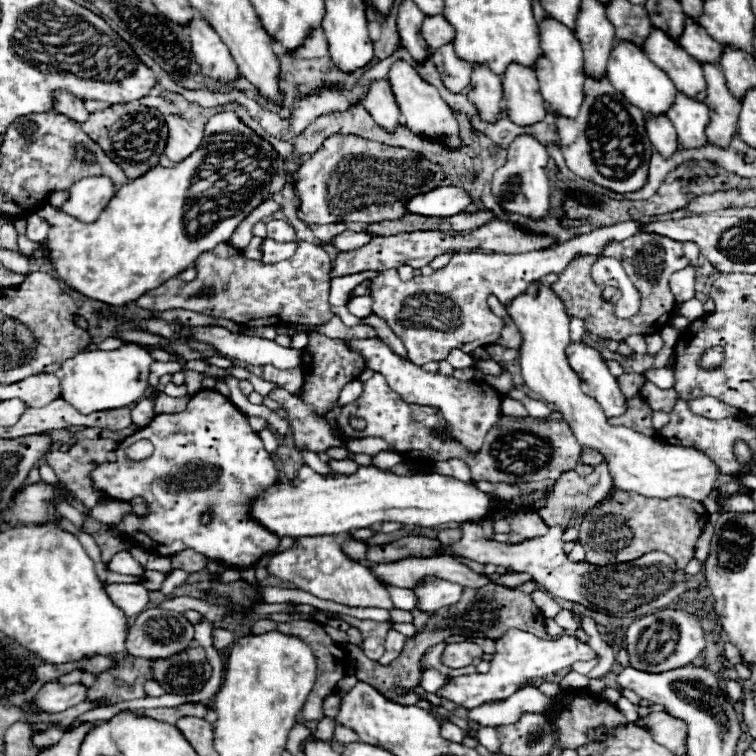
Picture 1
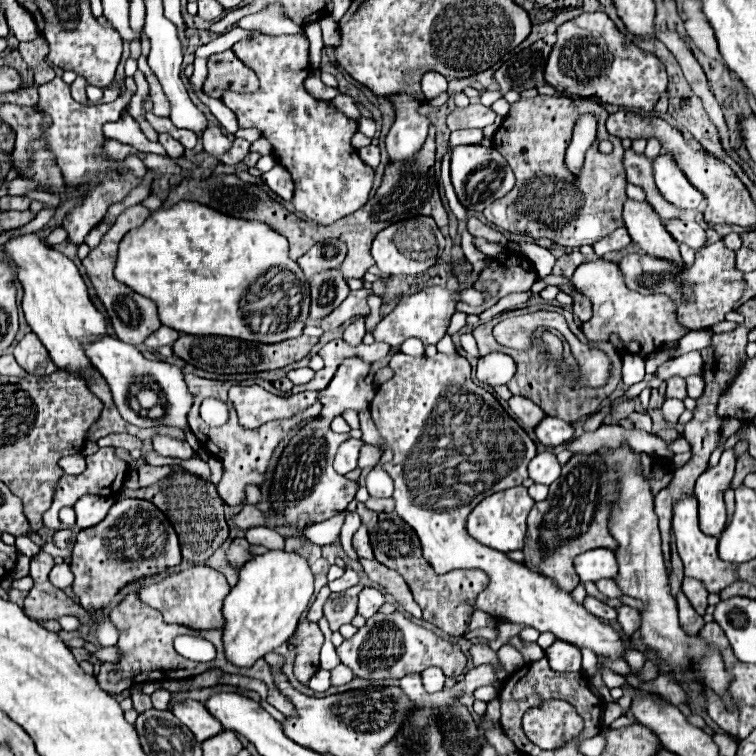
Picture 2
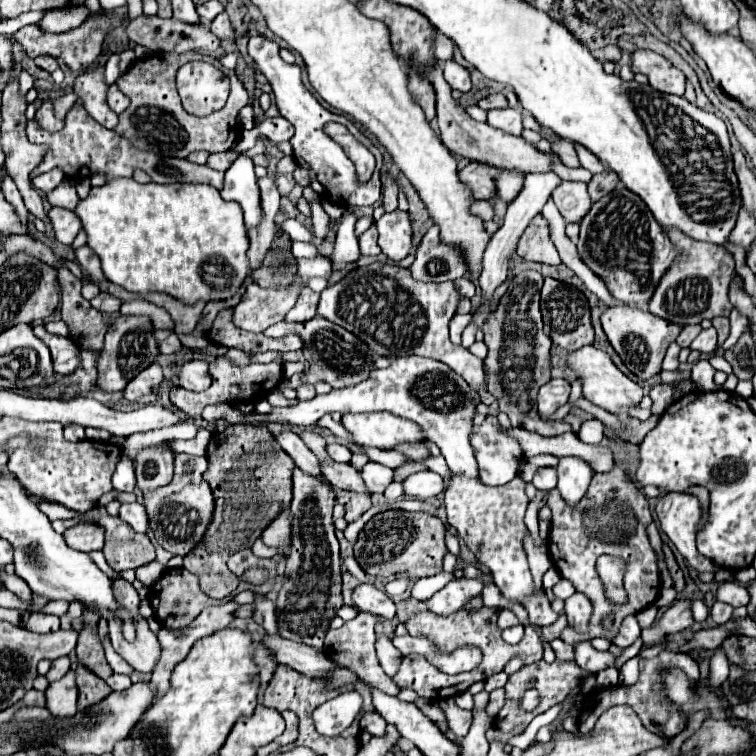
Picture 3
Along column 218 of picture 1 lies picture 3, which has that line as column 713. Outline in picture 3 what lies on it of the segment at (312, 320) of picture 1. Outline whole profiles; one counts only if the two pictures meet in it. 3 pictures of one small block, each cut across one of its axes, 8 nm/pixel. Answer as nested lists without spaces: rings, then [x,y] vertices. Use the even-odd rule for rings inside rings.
[[[664,228],[664,232],[668,234],[670,242],[680,250],[680,254],[658,282],[648,302],[650,312],[680,326],[700,324],[702,320],[712,320],[716,316],[728,316],[732,310],[732,304],[728,300],[728,288],[734,274],[732,254],[724,246],[692,240],[678,228]]]

